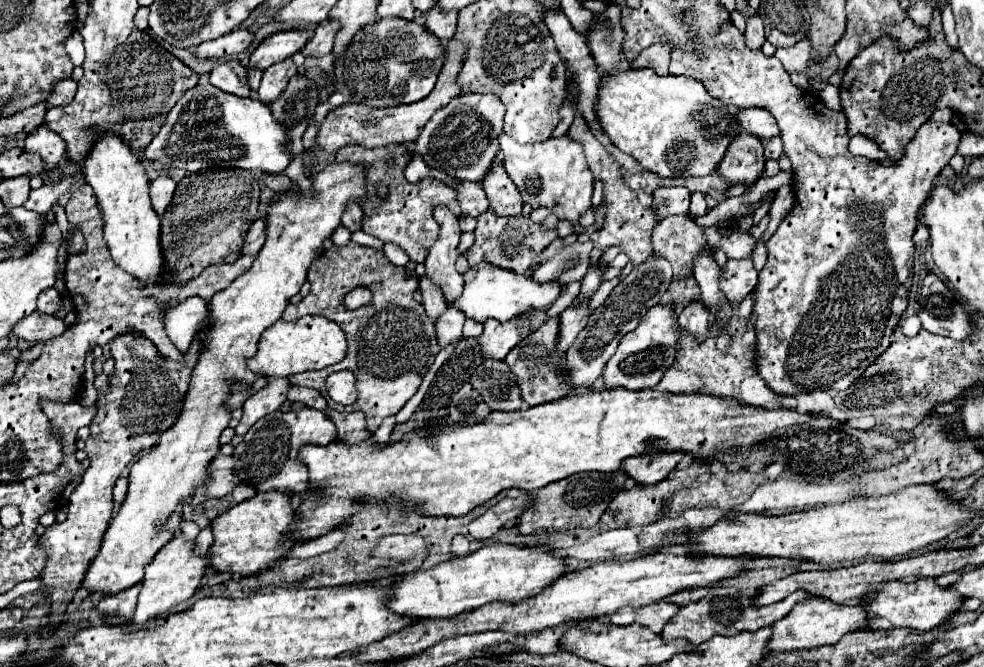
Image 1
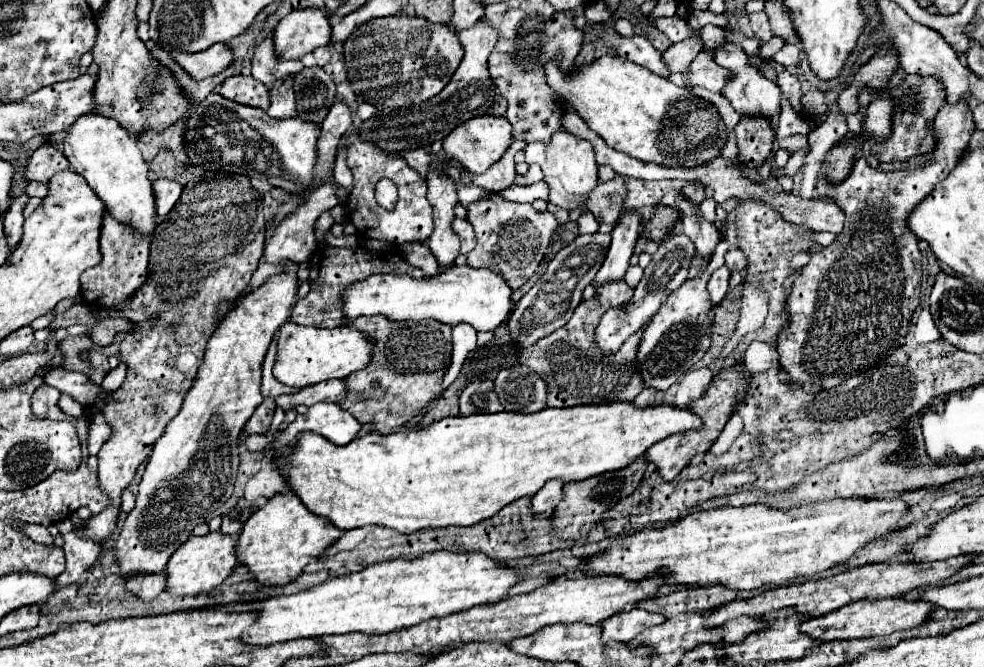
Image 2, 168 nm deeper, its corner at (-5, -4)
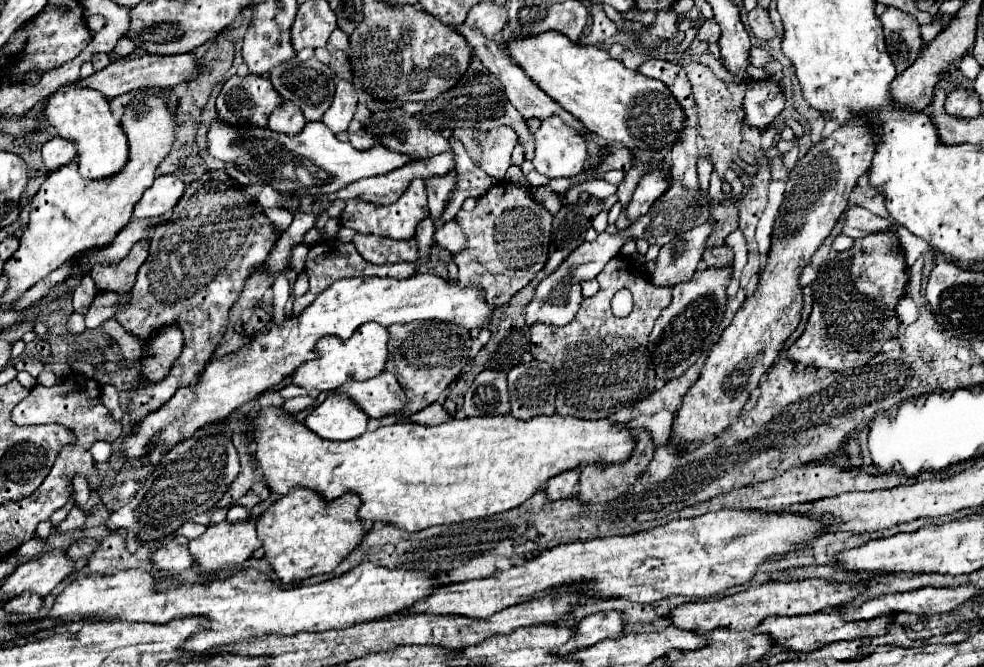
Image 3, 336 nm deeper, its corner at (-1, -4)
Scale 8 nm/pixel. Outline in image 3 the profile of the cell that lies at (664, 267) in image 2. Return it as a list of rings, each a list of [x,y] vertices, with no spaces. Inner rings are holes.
[[[705,222],[665,244],[659,252],[657,268],[651,274],[651,280],[657,286],[675,286],[679,282],[691,280],[695,270],[699,268],[701,254],[705,250],[709,234],[711,222]]]

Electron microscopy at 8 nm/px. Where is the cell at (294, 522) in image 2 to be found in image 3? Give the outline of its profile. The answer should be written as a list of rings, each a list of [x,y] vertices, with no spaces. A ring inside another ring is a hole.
[[[293,488],[287,496],[277,500],[263,516],[257,518],[257,536],[263,540],[265,558],[275,568],[283,584],[299,582],[317,574],[329,574],[343,562],[363,540],[365,528],[357,516],[359,496],[347,492],[339,500],[319,500],[315,492]]]

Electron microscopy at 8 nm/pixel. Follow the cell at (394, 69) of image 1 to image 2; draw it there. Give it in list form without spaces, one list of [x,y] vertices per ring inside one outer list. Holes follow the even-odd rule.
[[[389,16],[359,26],[345,40],[343,54],[357,98],[375,108],[403,108],[437,96],[459,66],[463,48],[457,34],[445,24],[433,24],[419,16]]]

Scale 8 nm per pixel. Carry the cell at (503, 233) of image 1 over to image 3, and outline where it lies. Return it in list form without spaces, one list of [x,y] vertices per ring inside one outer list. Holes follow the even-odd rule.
[[[505,182],[505,188],[503,184],[495,184],[477,200],[475,210],[459,210],[455,222],[463,228],[467,244],[453,260],[459,266],[459,282],[463,288],[467,284],[479,286],[483,298],[487,298],[493,308],[507,304],[515,292],[525,288],[545,266],[551,242],[551,220],[553,216],[533,200],[525,186],[511,182]]]

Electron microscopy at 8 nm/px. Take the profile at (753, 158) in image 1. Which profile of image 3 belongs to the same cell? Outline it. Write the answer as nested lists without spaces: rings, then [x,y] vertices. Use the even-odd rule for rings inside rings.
[[[769,78],[755,80],[755,84],[747,86],[743,108],[745,108],[745,120],[749,126],[757,126],[759,130],[765,130],[775,116],[785,106],[785,94],[783,88]]]

